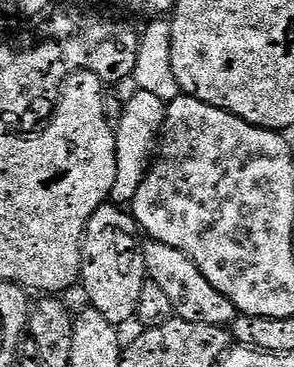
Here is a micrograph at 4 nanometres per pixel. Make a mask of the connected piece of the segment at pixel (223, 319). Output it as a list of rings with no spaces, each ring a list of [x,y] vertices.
[[[149,241],[145,245],[145,272],[148,280],[159,283],[171,298],[174,314],[191,323],[211,323],[212,325],[232,326],[239,316],[235,303],[227,299],[203,275],[203,271],[183,251],[169,247],[159,241]]]

